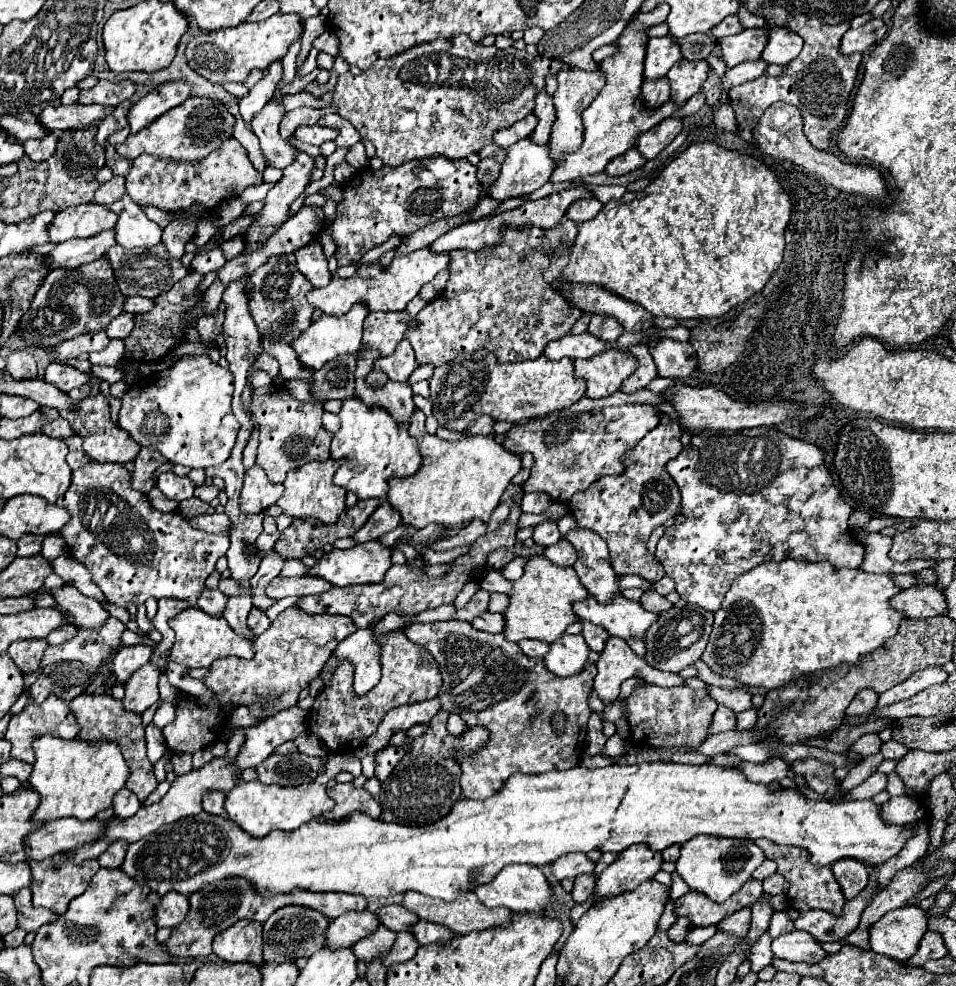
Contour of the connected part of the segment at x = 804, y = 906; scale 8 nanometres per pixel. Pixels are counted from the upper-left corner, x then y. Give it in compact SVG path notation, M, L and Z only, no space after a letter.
M759 839L755 843L759 845L759 849L763 849L765 859L775 861L777 863L777 871L791 883L789 893L787 893L787 899L789 899L789 903L791 903L793 909L797 909L799 913L809 911L809 909L823 909L823 911L829 911L833 915L841 915L843 913L845 899L843 899L843 893L841 893L835 877L833 877L831 867L813 865L807 859L807 853L803 853L803 849L781 847L781 845L775 845L775 843L765 841L765 839Z

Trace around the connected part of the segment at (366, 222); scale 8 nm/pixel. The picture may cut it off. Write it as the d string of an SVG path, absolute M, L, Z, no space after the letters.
M429 157L425 161L409 161L407 165L387 167L383 165L379 171L361 169L355 173L351 181L347 181L343 189L343 201L337 203L337 215L331 221L329 229L337 243L337 261L339 265L351 265L361 259L369 249L385 243L391 235L411 235L419 227L425 227L441 217L459 215L477 205L481 195L481 185L477 181L477 167L467 159L447 159L447 157Z

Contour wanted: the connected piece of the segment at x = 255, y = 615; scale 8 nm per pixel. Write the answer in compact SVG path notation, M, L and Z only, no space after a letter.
M253 607L251 613L249 613L249 617L247 617L247 627L251 629L251 633L257 637L257 635L261 635L269 625L271 625L271 621L267 619L267 615L265 615L263 611L259 611L257 607Z

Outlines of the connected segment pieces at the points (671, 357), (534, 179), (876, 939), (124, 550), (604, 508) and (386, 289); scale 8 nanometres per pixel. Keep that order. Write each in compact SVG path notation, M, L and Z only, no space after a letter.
M663 339L655 349L649 349L659 377L689 377L695 371L695 349L689 343L681 343L675 339Z
M529 137L507 149L507 161L501 167L497 181L491 185L489 197L505 201L509 197L527 195L543 187L553 173L549 145L533 145Z
M899 907L883 915L871 927L871 949L907 965L927 931L925 911L919 907Z
M91 461L73 471L71 487L57 499L57 505L63 505L71 513L71 521L59 529L59 537L65 539L71 555L91 571L93 583L99 585L107 601L115 605L141 605L149 597L177 597L195 607L205 579L215 569L217 559L229 549L229 533L199 533L199 529L191 529L191 523L181 513L161 513L153 509L149 499L131 487L131 475L123 465Z
M675 421L659 423L649 431L633 449L623 455L623 473L617 477L603 477L595 481L583 493L575 493L569 501L569 511L581 527L589 527L599 533L609 547L611 567L615 573L635 573L647 581L657 583L665 571L661 565L655 565L655 557L647 553L647 539L651 531L663 525L667 519L677 515L679 509L679 487L665 471L669 459L675 459L681 453L681 429Z
M419 249L407 255L395 255L389 267L381 267L379 261L365 263L349 279L333 279L327 287L313 289L307 299L313 307L321 309L325 315L345 315L355 303L365 303L369 311L405 311L407 303L419 293L419 289L433 281L433 277L443 271L449 263L449 255L431 255L429 249Z

